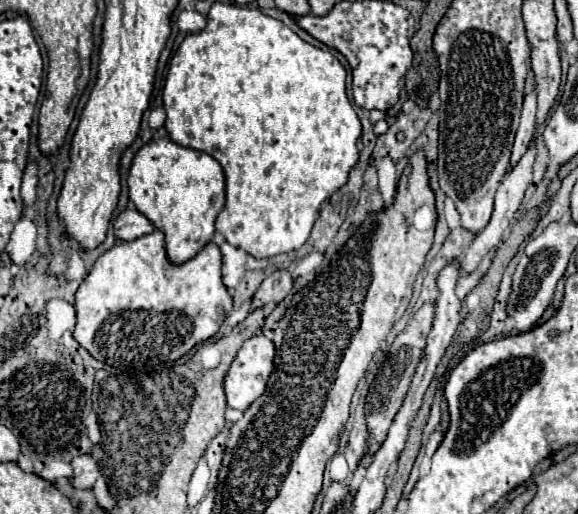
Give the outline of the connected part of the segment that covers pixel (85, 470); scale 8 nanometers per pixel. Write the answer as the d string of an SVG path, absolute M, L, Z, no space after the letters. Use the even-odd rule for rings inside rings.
M90 455L74 457L72 467L74 467L72 485L78 489L90 489L96 483L96 479L100 477L100 467Z

